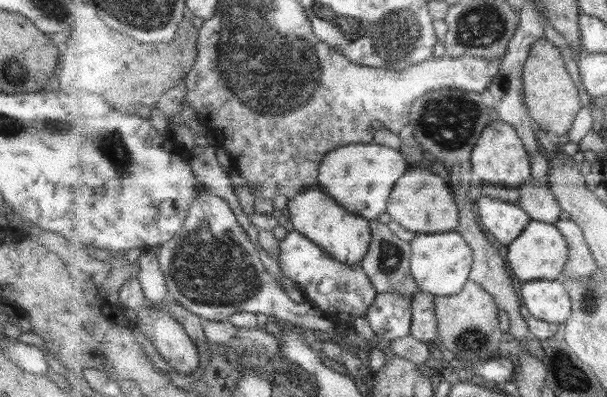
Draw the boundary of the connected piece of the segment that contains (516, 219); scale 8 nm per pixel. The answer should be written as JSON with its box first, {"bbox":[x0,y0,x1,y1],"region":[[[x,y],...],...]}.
{"bbox":[477,194,530,245],"region":[[[477,194],[478,214],[480,222],[495,237],[505,245],[511,245],[530,224],[530,214],[527,214],[518,203],[511,203],[487,195]]]}

